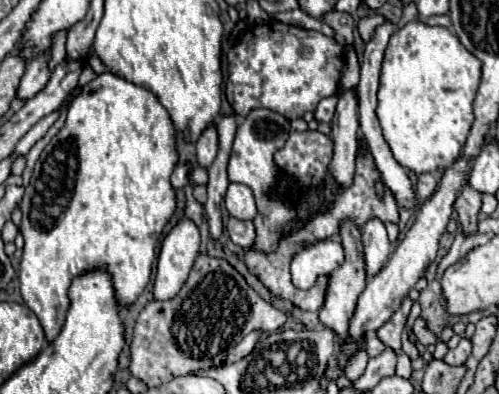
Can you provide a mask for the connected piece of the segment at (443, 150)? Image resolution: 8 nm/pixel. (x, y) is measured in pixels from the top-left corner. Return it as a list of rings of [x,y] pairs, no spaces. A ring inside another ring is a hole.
[[[414,20],[390,36],[382,62],[376,116],[380,120],[384,138],[390,144],[394,158],[406,170],[412,170],[416,174],[440,172],[448,164],[458,160],[460,150],[470,134],[470,126],[474,122],[472,102],[480,84],[480,70],[482,62],[458,42],[458,36],[454,32],[444,26],[428,26],[426,22]]]

